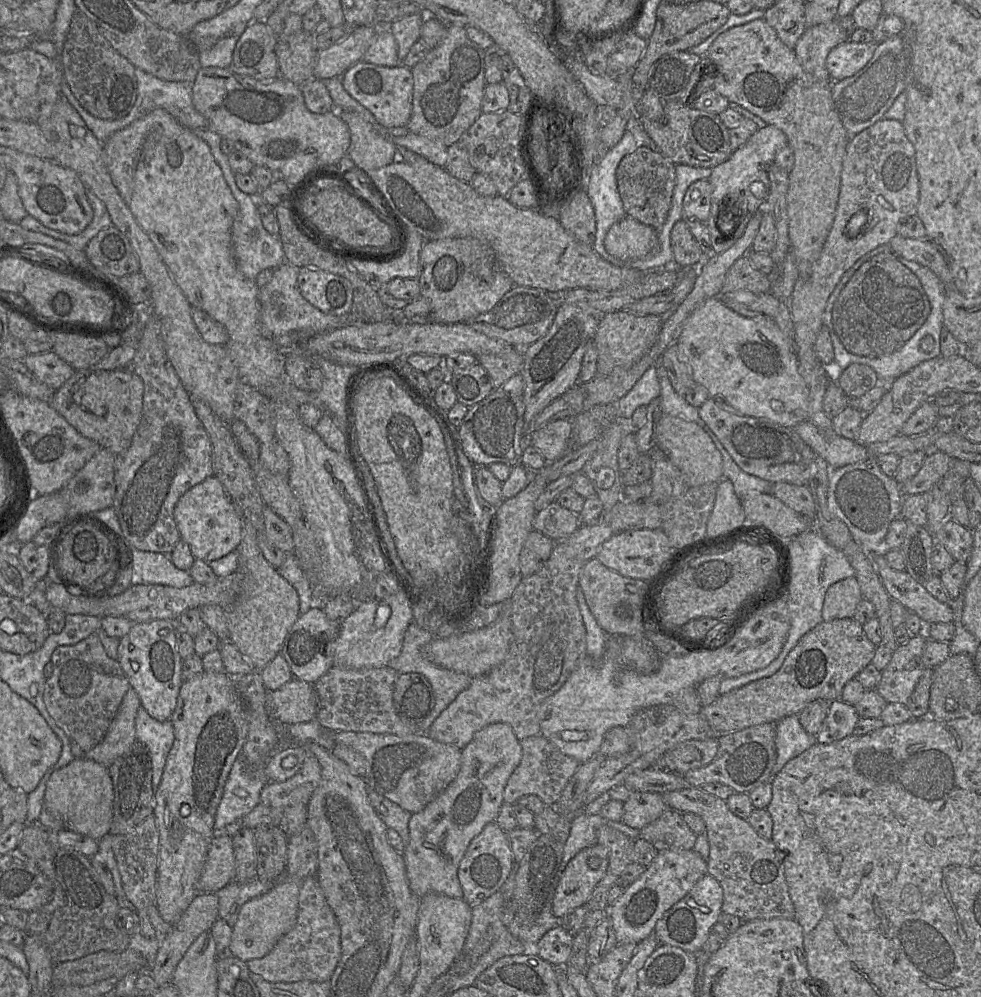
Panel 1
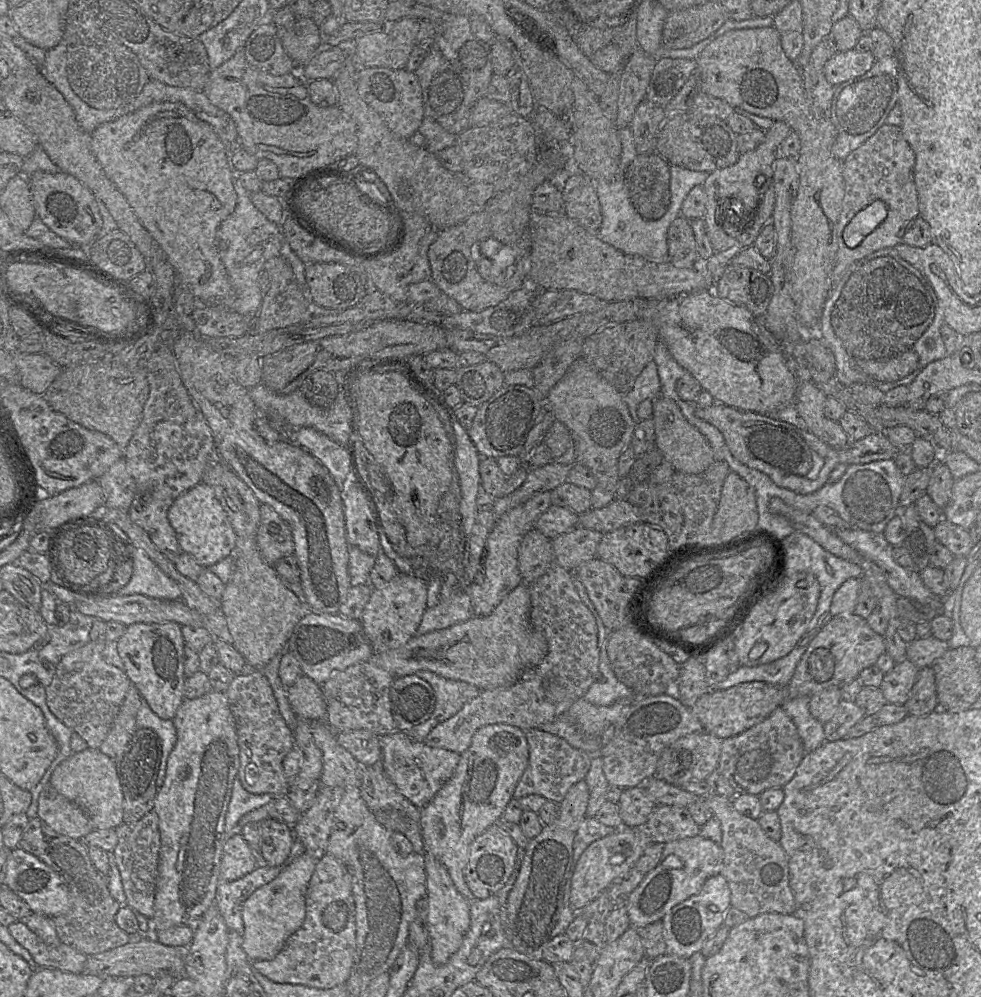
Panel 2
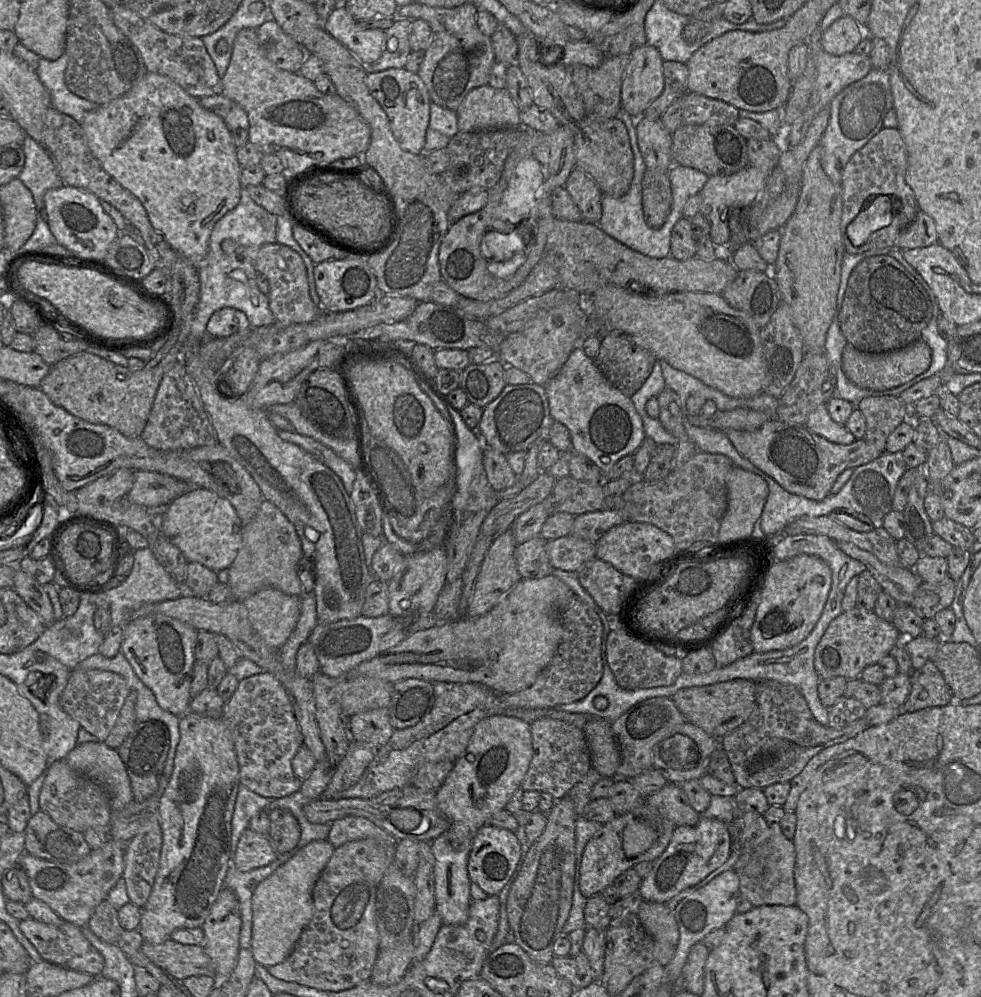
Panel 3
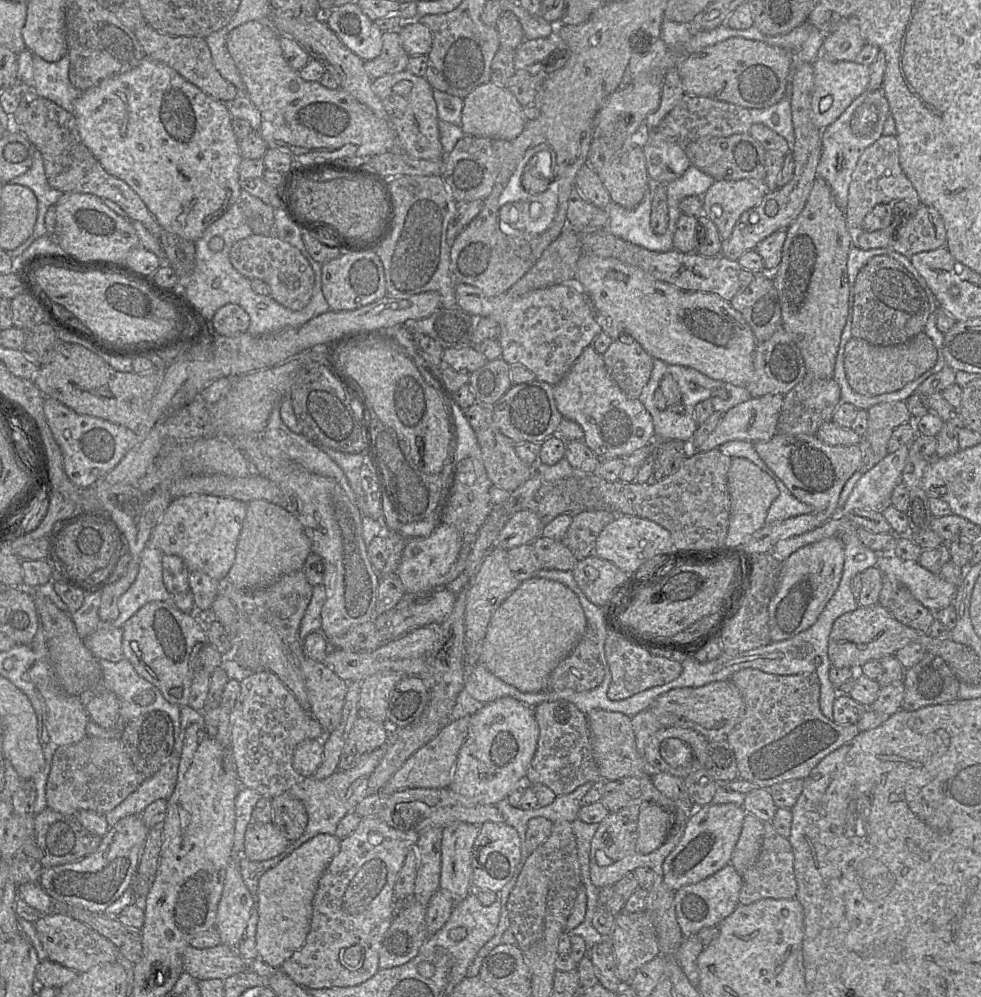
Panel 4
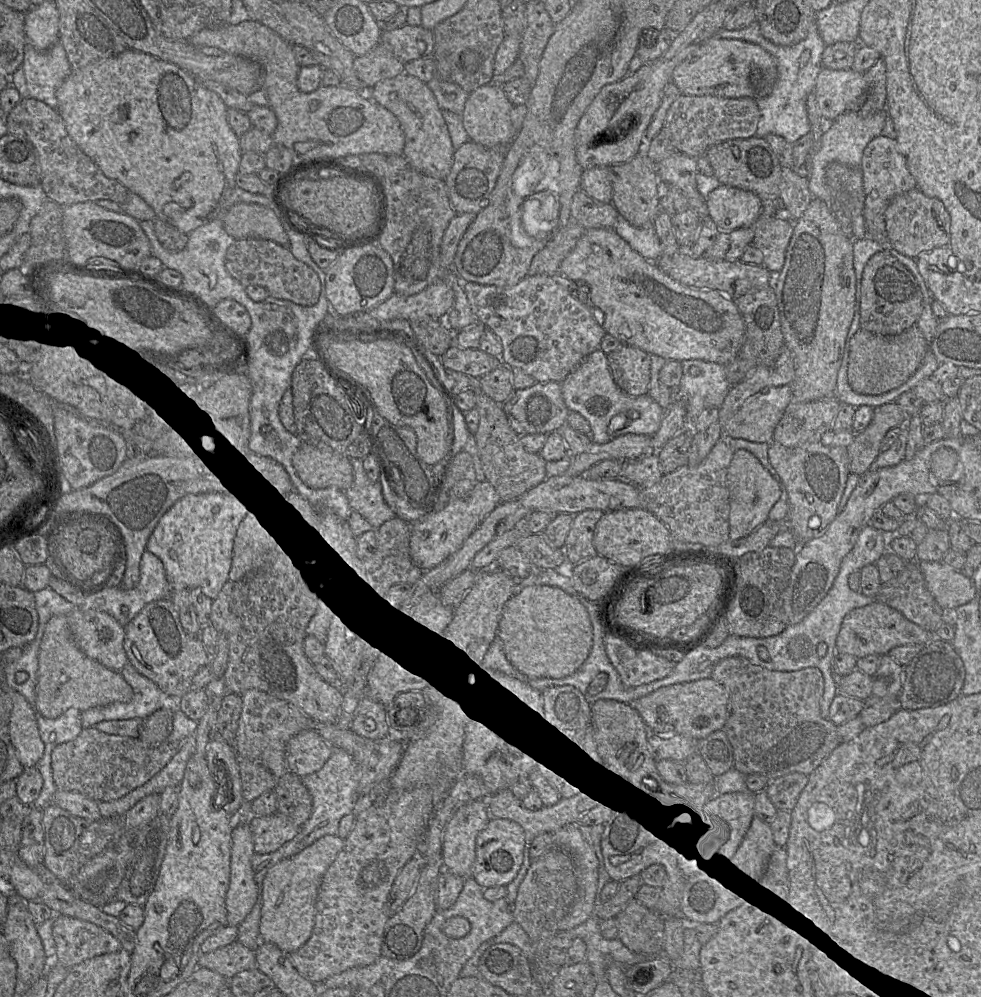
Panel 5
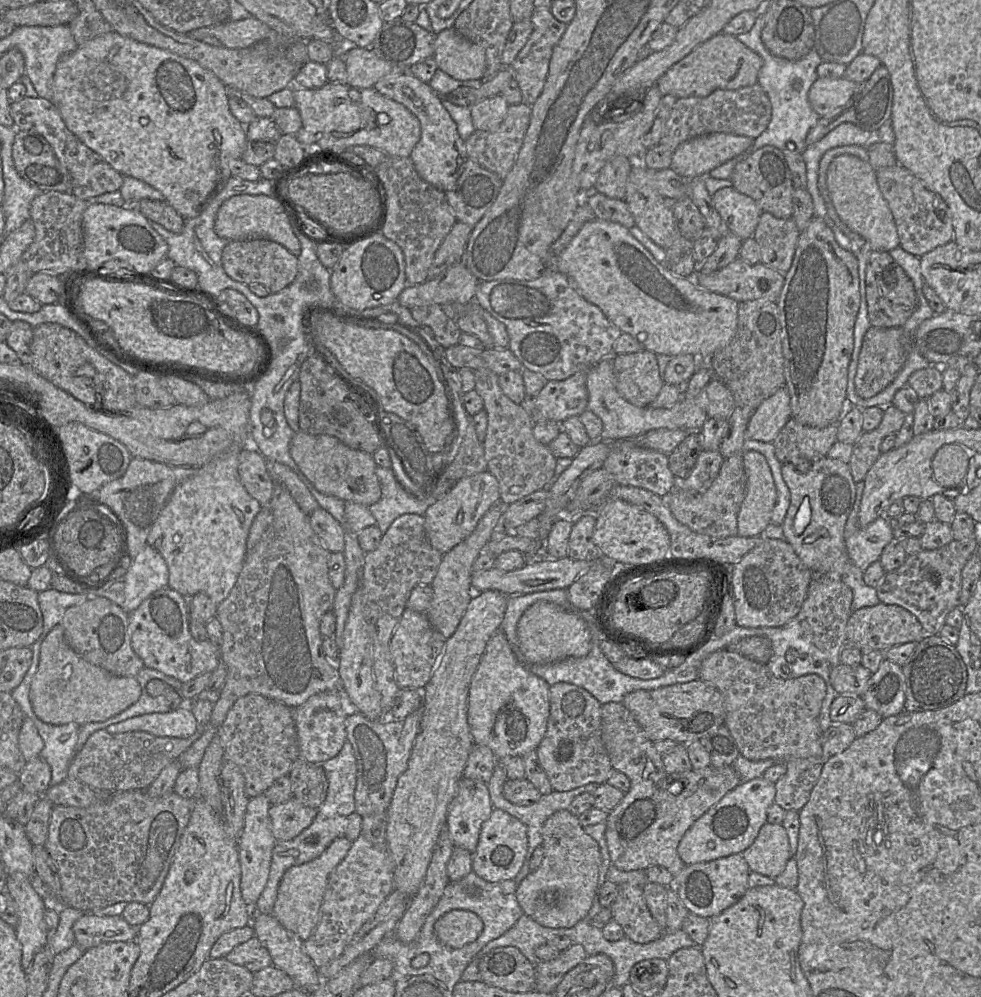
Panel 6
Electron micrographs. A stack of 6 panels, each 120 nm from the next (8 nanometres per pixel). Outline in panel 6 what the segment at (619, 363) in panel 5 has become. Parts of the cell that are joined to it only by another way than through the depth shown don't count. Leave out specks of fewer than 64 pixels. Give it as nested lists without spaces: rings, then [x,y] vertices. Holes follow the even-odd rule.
[[[645,349],[613,355],[613,367],[618,393],[635,406],[651,406],[664,384],[656,354]]]

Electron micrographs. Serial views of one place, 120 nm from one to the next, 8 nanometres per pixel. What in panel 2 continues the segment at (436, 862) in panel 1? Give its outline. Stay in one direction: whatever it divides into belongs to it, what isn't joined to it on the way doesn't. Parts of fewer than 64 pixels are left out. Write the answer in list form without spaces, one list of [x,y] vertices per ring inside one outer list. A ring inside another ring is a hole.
[[[503,723],[483,726],[474,733],[467,750],[460,754],[452,777],[421,809],[419,826],[424,852],[432,854],[446,867],[456,889],[469,902],[475,899],[464,879],[470,845],[502,817],[528,765],[528,758],[523,730]]]

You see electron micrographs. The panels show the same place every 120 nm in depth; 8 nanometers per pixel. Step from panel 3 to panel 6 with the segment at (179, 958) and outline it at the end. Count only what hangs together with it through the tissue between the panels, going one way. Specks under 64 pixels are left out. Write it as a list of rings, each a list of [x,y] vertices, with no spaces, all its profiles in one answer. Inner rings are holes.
[[[255,936],[236,946],[224,958],[233,964],[247,968],[253,973],[272,966],[269,951]]]

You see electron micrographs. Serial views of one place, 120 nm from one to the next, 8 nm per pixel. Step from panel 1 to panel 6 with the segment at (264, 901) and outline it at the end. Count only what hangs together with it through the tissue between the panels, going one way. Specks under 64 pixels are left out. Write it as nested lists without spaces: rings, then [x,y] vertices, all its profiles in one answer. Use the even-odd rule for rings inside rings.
[[[346,837],[335,839],[316,859],[289,868],[283,875],[272,915],[303,941],[314,932],[321,915],[323,896],[328,879],[335,867],[346,857],[352,842]]]

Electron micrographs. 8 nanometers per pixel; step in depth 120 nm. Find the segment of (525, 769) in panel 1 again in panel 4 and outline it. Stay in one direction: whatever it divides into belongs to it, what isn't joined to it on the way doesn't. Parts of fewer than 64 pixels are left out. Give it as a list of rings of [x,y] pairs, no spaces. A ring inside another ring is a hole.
[[[567,700],[543,702],[533,709],[539,726],[539,738],[534,758],[527,770],[527,783],[543,784],[556,796],[562,796],[587,782],[602,779],[593,756],[587,714]]]

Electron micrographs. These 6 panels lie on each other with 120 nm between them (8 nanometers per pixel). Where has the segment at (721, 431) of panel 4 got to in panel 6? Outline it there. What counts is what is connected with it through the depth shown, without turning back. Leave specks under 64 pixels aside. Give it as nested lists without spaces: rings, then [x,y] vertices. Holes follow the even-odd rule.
[[[784,386],[765,399],[753,412],[747,424],[746,438],[773,442],[790,418],[790,396]]]

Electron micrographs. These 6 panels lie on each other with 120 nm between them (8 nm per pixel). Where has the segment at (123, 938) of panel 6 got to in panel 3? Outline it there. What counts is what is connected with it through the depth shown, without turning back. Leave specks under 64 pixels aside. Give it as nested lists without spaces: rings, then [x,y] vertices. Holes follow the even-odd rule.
[[[28,918],[20,920],[19,928],[44,961],[77,972],[87,973],[93,977],[100,976],[105,963],[104,958],[84,936],[81,927],[66,921],[59,925],[51,925]]]

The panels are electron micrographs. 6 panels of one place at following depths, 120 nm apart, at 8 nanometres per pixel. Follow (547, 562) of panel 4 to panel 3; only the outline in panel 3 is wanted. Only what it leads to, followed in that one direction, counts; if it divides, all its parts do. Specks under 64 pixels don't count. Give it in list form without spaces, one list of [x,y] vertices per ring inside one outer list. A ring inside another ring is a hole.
[[[571,534],[549,540],[546,549],[555,569],[577,572],[588,560],[596,557],[596,543]]]

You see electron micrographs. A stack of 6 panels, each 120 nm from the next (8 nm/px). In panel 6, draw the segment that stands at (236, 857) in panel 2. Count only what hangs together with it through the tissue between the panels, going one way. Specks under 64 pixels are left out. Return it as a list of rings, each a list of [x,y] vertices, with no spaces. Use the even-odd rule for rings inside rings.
[[[292,798],[270,807],[269,820],[277,842],[291,840],[308,828],[317,815],[317,809],[305,806]]]

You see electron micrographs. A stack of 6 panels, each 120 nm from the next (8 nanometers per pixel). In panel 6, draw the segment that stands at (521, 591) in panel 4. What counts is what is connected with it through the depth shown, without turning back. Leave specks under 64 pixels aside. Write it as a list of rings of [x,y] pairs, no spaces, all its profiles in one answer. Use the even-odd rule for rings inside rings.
[[[537,601],[524,611],[517,623],[517,636],[520,649],[529,663],[551,663],[569,657],[584,657],[591,649],[591,633],[579,611],[564,609],[548,601]]]

